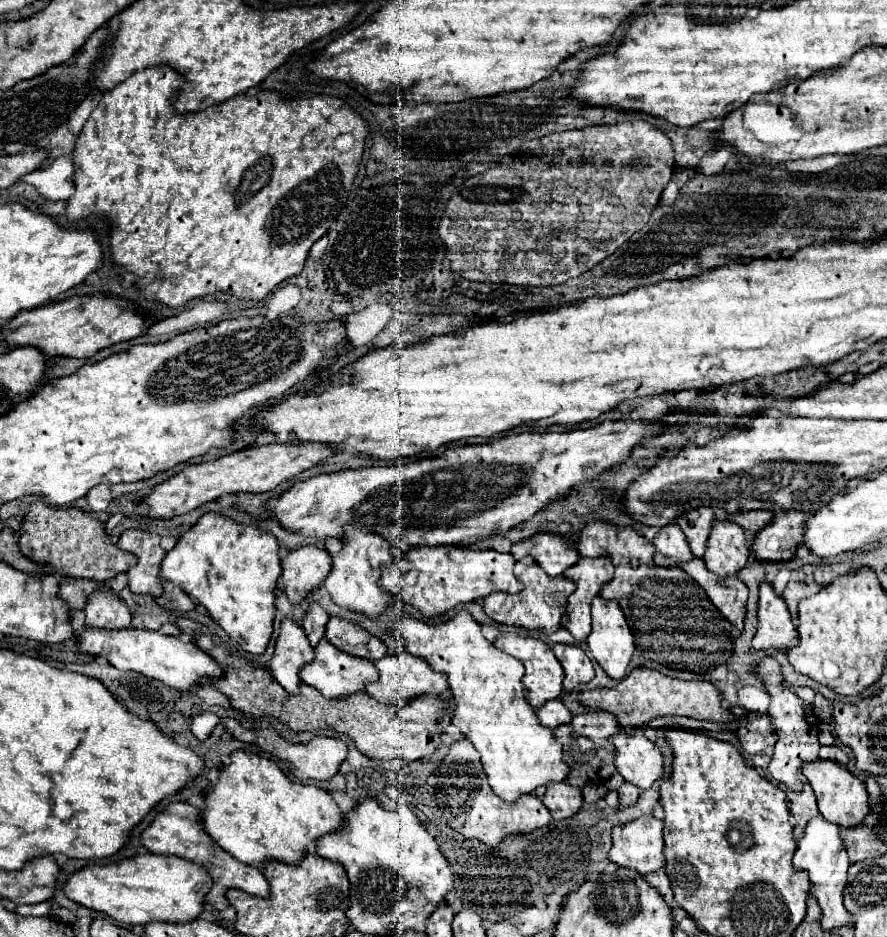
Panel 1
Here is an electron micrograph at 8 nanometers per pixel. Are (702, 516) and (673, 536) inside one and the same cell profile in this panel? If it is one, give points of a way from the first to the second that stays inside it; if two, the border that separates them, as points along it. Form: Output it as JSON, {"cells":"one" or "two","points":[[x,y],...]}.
{"cells":"two","points":[[675,523],[680,526],[682,532],[686,535],[688,544],[695,557]]}

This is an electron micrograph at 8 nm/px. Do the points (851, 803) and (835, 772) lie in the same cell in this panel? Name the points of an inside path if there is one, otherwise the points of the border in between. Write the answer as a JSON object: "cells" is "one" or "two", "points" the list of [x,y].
{"cells":"one","points":[[844,790]]}

